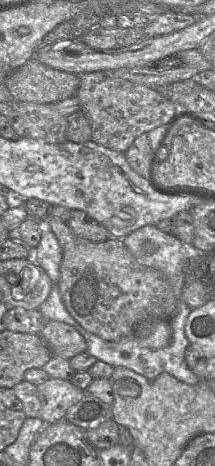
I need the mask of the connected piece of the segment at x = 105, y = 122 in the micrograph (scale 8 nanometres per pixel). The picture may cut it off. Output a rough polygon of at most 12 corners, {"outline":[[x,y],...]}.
{"outline":[[84,73],[91,141],[126,152],[182,113],[158,90]]}

